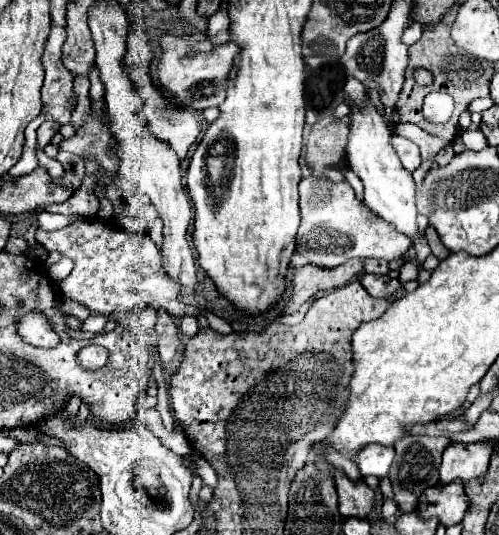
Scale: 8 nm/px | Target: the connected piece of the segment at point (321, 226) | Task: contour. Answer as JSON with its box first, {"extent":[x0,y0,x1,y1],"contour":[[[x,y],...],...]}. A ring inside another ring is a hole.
{"extent":[296,176,410,268],"contour":[[[308,176],[300,180],[302,224],[296,234],[296,252],[306,256],[314,266],[336,268],[350,258],[384,258],[394,260],[410,248],[410,238],[398,234],[380,216],[370,214],[356,200],[350,184],[334,184],[328,178]]]}

